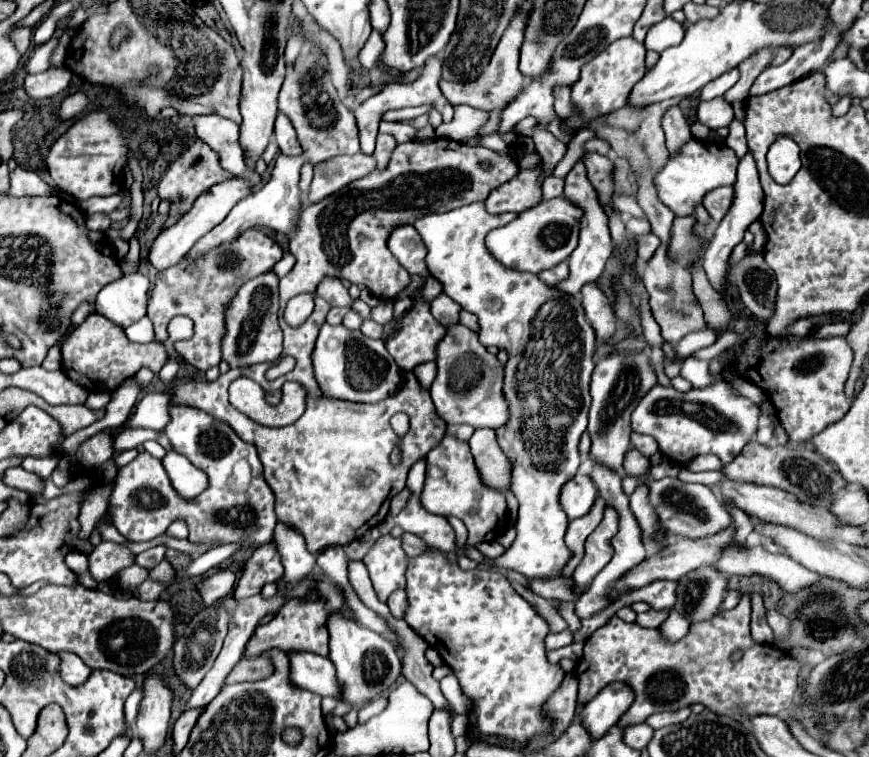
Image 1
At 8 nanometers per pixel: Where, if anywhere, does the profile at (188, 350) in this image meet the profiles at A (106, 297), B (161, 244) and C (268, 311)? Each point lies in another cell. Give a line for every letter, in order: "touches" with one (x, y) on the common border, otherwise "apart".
A: touches (148, 299)
B: touches (173, 265)
C: touches (228, 307)

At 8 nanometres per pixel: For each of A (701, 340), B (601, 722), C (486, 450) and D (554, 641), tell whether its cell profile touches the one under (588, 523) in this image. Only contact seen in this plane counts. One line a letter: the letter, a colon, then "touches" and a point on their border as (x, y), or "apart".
A: apart
B: apart
C: apart
D: apart

